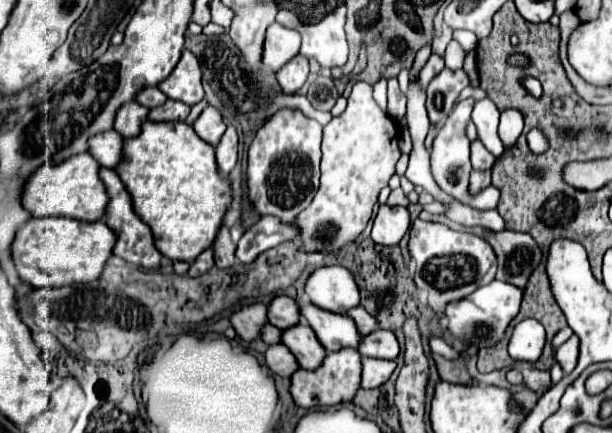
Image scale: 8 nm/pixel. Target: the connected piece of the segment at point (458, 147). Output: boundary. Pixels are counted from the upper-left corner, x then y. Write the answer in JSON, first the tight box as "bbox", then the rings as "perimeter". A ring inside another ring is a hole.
{"bbox":[432,97,500,210],"perimeter":[[[473,97],[466,98],[465,100],[462,100],[462,102],[459,102],[454,108],[454,112],[452,112],[448,120],[446,120],[446,124],[444,124],[444,126],[442,126],[440,130],[438,130],[438,134],[436,134],[436,138],[434,138],[434,148],[432,148],[432,176],[434,176],[434,180],[436,180],[436,184],[438,184],[438,186],[440,186],[440,188],[442,188],[444,192],[442,192],[442,190],[440,190],[440,192],[432,192],[432,196],[434,196],[434,198],[436,198],[438,202],[444,202],[444,204],[450,204],[450,202],[456,202],[454,198],[458,198],[460,202],[464,202],[464,204],[468,204],[468,206],[471,206],[473,208],[476,208],[479,210],[489,210],[489,209],[495,209],[496,206],[498,206],[498,198],[500,198],[500,194],[498,194],[498,188],[494,188],[494,186],[490,186],[490,172],[480,172],[480,170],[474,170],[474,172],[472,172],[472,164],[470,164],[470,140],[468,140],[468,136],[466,136],[466,124],[468,124],[468,122],[470,122],[471,120],[471,114],[472,114],[472,110],[474,108],[475,102],[476,100]],[[470,172],[472,172],[472,178],[470,178],[470,194],[478,194],[478,196],[474,196],[474,198],[472,198],[472,196],[468,196],[468,176],[470,176]]]}

